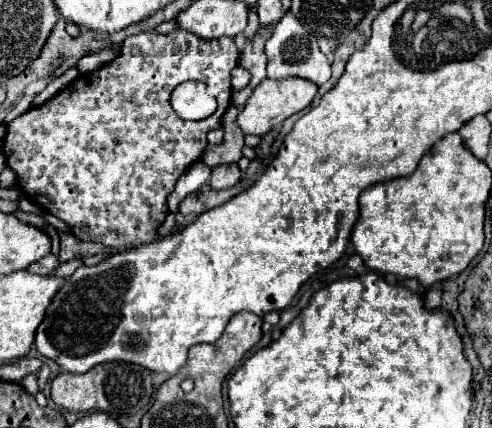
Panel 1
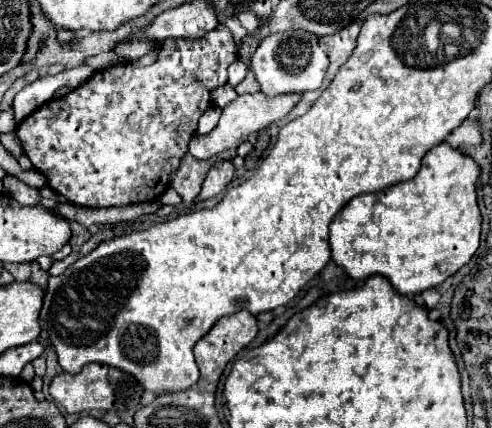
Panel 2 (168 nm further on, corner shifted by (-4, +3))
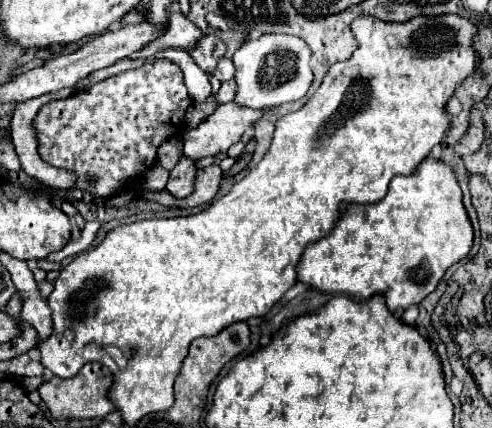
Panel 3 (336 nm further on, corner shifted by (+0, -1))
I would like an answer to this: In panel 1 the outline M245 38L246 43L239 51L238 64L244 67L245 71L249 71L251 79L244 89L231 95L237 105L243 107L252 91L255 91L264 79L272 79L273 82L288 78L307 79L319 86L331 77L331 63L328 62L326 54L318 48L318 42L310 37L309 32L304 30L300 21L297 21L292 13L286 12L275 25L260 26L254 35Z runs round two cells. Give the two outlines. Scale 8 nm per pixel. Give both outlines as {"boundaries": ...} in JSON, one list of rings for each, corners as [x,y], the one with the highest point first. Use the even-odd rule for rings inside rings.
{"boundaries":[[[[286,12],[284,17],[273,25],[273,33],[267,39],[264,46],[265,58],[267,58],[267,79],[279,82],[288,78],[307,79],[314,85],[322,85],[331,77],[331,63],[326,54],[318,48],[318,42],[310,37],[304,30],[300,21],[292,13]]],[[[260,26],[254,35],[245,37],[246,43],[239,51],[238,64],[244,67],[245,71],[249,71],[251,79],[244,89],[233,92],[233,95],[231,95],[237,105],[243,107],[250,98],[252,91],[255,91],[256,87],[263,83],[264,79],[267,79],[267,71],[265,70],[267,58],[265,58],[264,46],[272,33],[273,26]]]]}

